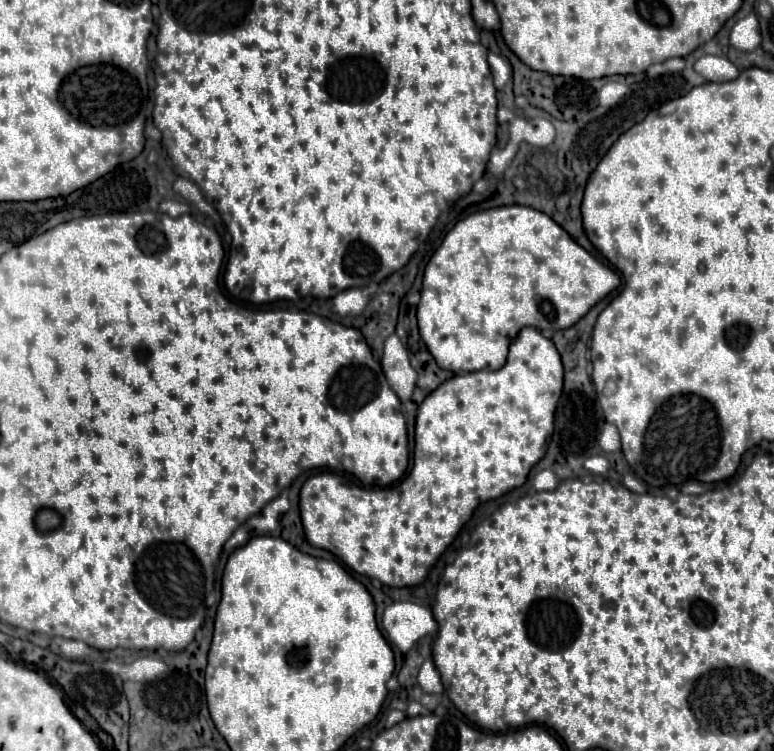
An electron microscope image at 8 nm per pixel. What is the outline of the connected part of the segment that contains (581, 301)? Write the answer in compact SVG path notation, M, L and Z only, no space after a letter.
M500 206L500 208L492 208L492 210L482 210L476 212L464 220L460 220L444 238L444 242L440 244L440 248L434 252L434 256L430 258L426 270L424 270L424 284L422 284L422 298L418 304L418 326L420 326L420 336L424 340L424 344L428 346L430 354L434 356L434 360L438 362L440 368L450 370L450 372L476 372L476 370L498 370L502 368L502 364L506 362L506 352L510 348L510 344L514 342L514 336L524 328L524 326L532 326L538 330L566 330L570 326L574 326L594 304L598 304L602 298L606 298L610 292L614 292L620 286L620 276L604 266L602 262L598 262L592 254L588 254L580 244L576 244L568 232L558 226L554 220L550 220L550 216L546 216L544 212L538 212L530 206Z

